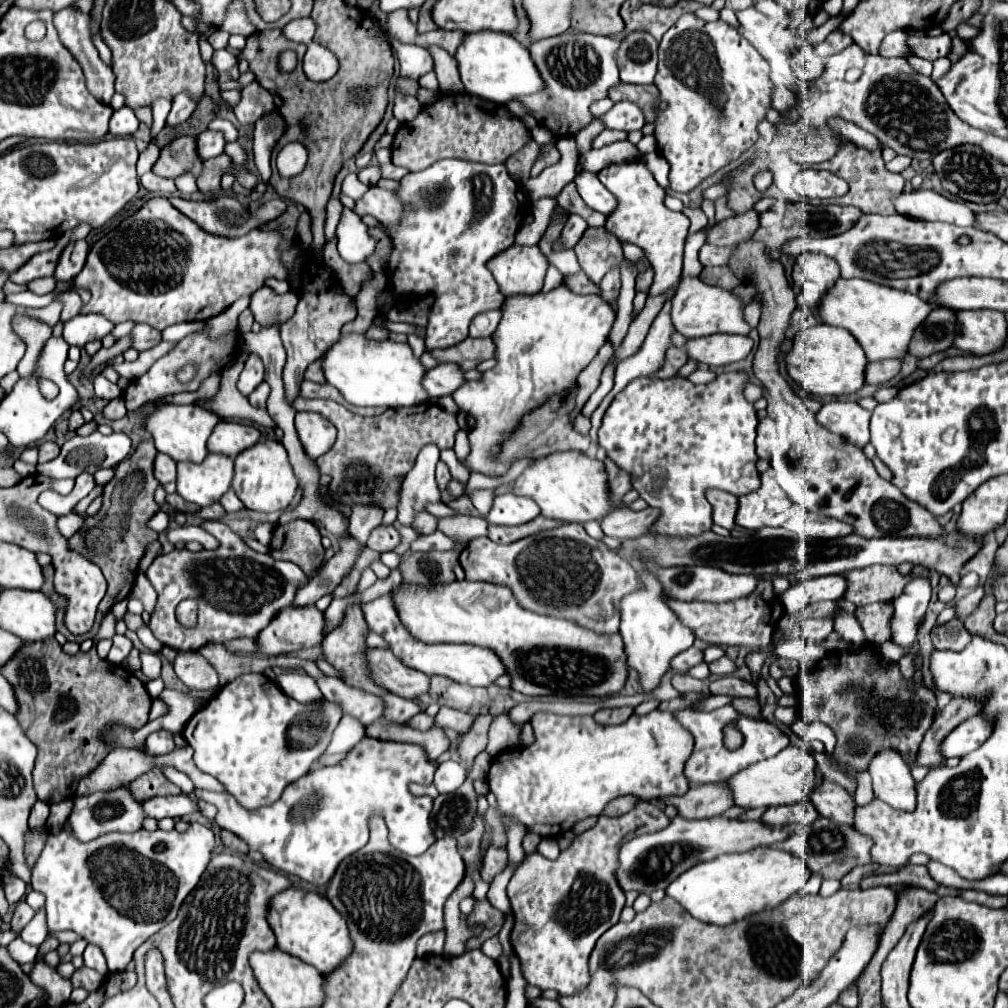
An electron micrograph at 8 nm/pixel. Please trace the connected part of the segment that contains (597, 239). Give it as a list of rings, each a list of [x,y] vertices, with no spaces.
[[[588,228],[582,238],[578,240],[578,244],[574,246],[574,252],[578,256],[578,262],[582,266],[582,270],[586,272],[586,276],[592,282],[600,282],[602,276],[612,268],[612,266],[620,266],[622,262],[622,246],[610,246],[610,232],[604,228]]]

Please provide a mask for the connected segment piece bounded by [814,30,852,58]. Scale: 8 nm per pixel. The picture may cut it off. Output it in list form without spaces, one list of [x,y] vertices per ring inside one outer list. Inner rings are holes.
[[[834,30],[834,32],[828,34],[828,38],[826,38],[822,44],[814,46],[814,50],[816,50],[818,56],[826,58],[826,56],[832,56],[832,54],[840,52],[840,50],[846,48],[848,44],[852,44],[852,38],[850,38],[850,36],[844,36],[844,34],[840,34],[840,32]]]

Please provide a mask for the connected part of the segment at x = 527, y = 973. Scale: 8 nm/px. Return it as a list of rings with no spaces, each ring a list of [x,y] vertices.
[[[638,798],[636,806],[622,816],[600,816],[596,826],[578,834],[574,842],[566,850],[562,850],[556,860],[548,860],[538,852],[526,854],[524,862],[516,868],[514,876],[510,878],[508,898],[514,914],[514,928],[510,934],[510,942],[514,954],[522,964],[522,974],[528,980],[528,984],[538,986],[540,990],[556,990],[562,996],[580,994],[582,990],[586,990],[586,986],[590,986],[590,970],[588,970],[590,952],[596,940],[618,922],[620,910],[624,908],[624,894],[614,878],[618,846],[630,834],[658,832],[666,828],[668,822],[670,818],[664,814],[664,810],[660,810],[648,800]]]

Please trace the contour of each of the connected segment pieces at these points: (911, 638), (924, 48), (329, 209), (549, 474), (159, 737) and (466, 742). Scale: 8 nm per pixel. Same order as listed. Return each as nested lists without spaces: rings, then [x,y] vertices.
[[[914,578],[894,602],[894,616],[890,620],[892,642],[900,648],[910,650],[916,642],[916,630],[930,600],[930,582],[926,578]]]
[[[944,32],[940,36],[925,36],[923,34],[910,35],[908,46],[916,56],[922,56],[926,60],[936,60],[950,54],[952,50],[952,38]]]
[[[338,198],[328,200],[328,206],[326,206],[326,214],[328,214],[328,218],[326,218],[326,240],[330,240],[334,236],[336,226],[340,222],[340,216],[342,216],[342,210],[344,210],[344,206]]]
[[[576,450],[558,452],[534,460],[516,478],[512,492],[518,496],[532,498],[540,506],[542,516],[562,522],[584,524],[588,520],[600,520],[612,510],[612,504],[608,500],[604,462],[596,458],[588,458],[584,452],[576,452]]]
[[[158,730],[158,732],[152,732],[148,738],[146,738],[146,752],[148,754],[166,754],[174,750],[174,738],[168,730]]]
[[[478,716],[474,720],[474,724],[472,724],[472,730],[458,732],[458,754],[462,758],[462,764],[466,768],[466,774],[470,774],[474,758],[486,748],[490,722],[492,722],[490,716]]]

